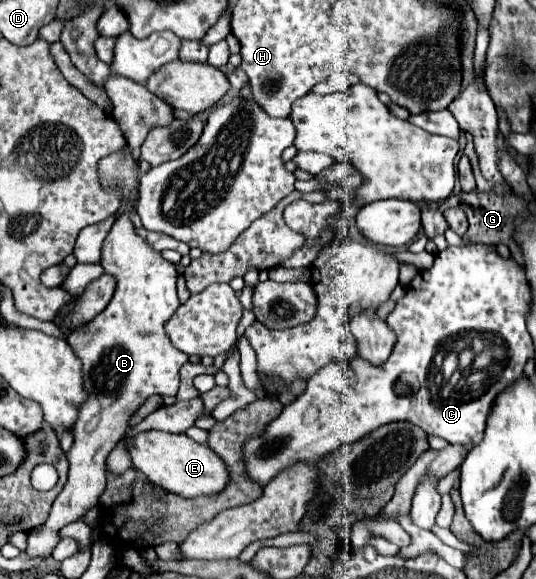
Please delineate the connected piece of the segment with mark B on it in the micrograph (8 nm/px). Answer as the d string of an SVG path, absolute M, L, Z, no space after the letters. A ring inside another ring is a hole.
M126 148L126 152L116 152L114 156L104 158L100 164L100 176L102 176L104 186L112 188L118 184L120 192L122 192L122 208L116 214L114 228L110 230L108 238L102 244L102 266L104 266L106 274L116 278L116 292L114 292L110 304L92 322L74 330L68 336L70 348L82 360L82 380L84 380L84 388L88 392L88 398L78 408L78 420L74 424L74 444L66 452L66 458L70 460L68 482L66 482L64 490L56 496L48 520L36 532L28 534L26 552L30 556L40 556L40 558L48 558L54 552L56 544L60 542L60 530L64 526L68 526L76 520L82 520L90 508L98 506L98 498L106 488L106 458L114 450L114 446L124 438L132 412L136 412L138 406L144 404L144 400L152 394L176 396L178 384L180 384L180 368L182 368L182 364L188 362L188 356L172 346L172 342L164 330L166 322L172 318L172 314L180 306L178 296L176 296L176 266L172 262L164 260L160 252L152 250L140 236L136 236L134 224L130 222L132 208L128 208L128 196L132 190L138 188L138 180L140 180L138 178L138 162L132 158L130 148Z

